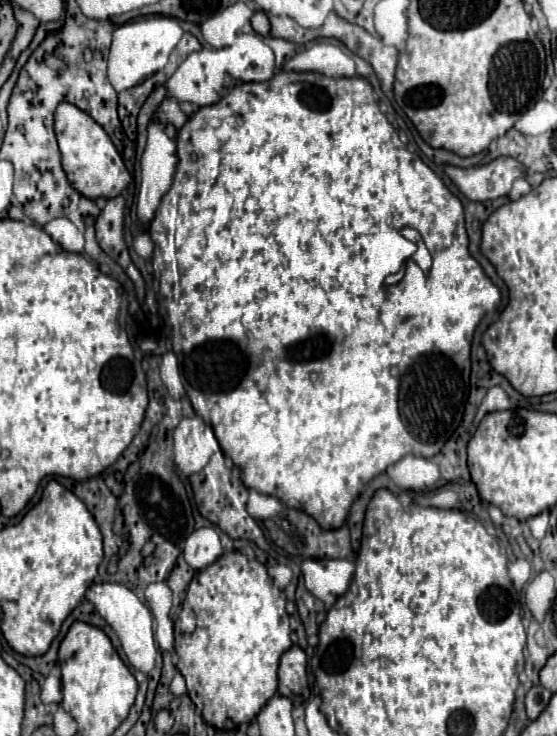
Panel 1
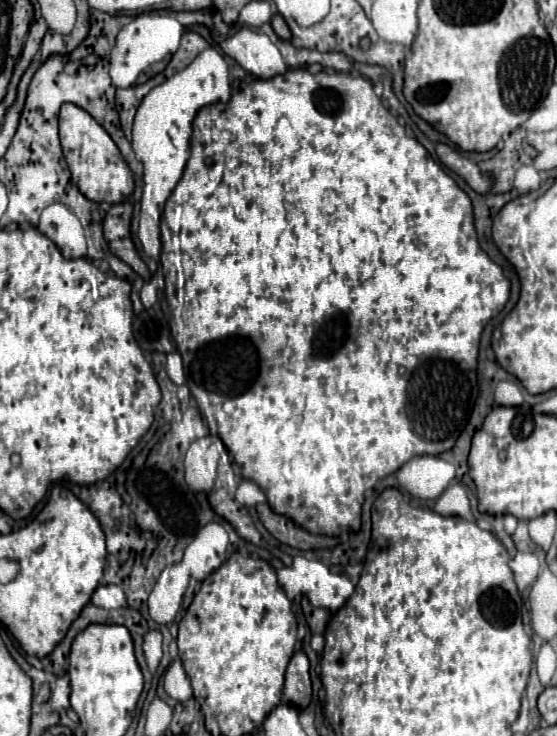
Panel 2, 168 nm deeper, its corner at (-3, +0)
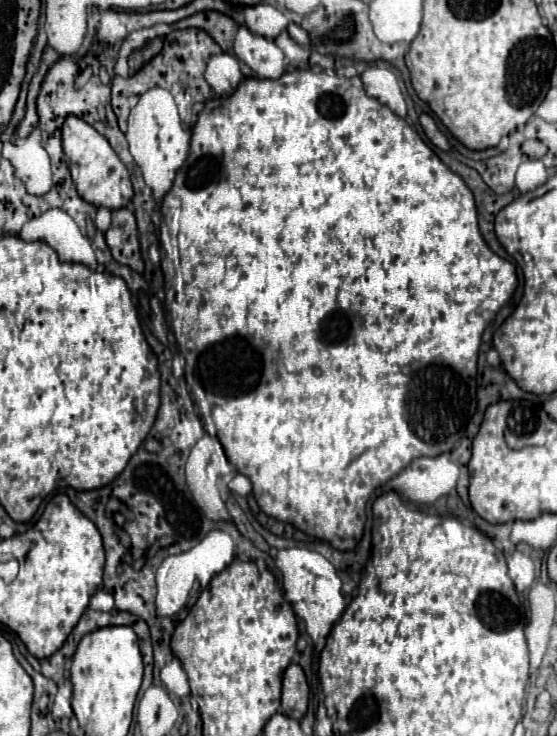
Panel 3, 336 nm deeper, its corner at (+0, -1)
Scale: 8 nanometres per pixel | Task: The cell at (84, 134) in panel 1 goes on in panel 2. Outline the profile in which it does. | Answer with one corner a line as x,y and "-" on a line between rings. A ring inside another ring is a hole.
65,103
59,113
59,137
65,161
71,171
71,179
87,199
97,203
121,203
127,195
133,193
131,169
127,167
109,133
87,111
73,103

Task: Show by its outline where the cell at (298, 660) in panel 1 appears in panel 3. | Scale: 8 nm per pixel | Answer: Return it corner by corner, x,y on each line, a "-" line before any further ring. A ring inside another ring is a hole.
290,664
284,672
282,682
282,704
280,712
288,714
290,718
302,720
308,708
308,682
298,664

